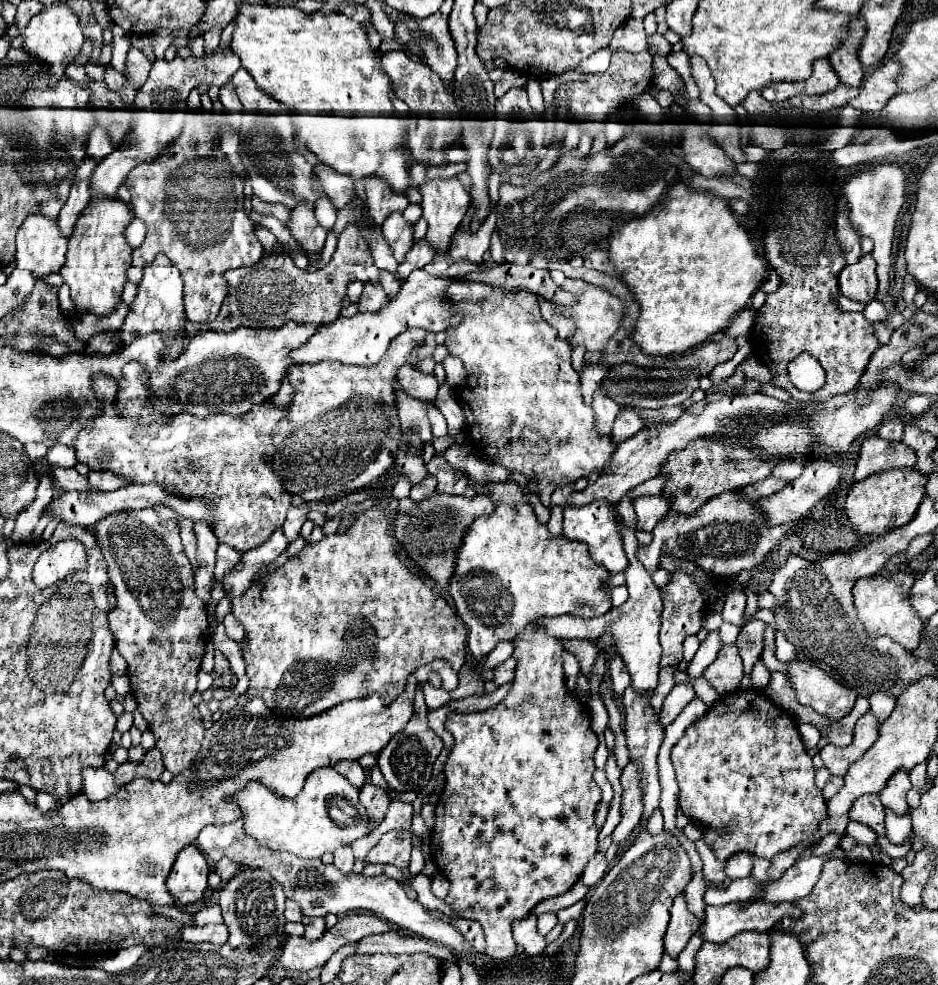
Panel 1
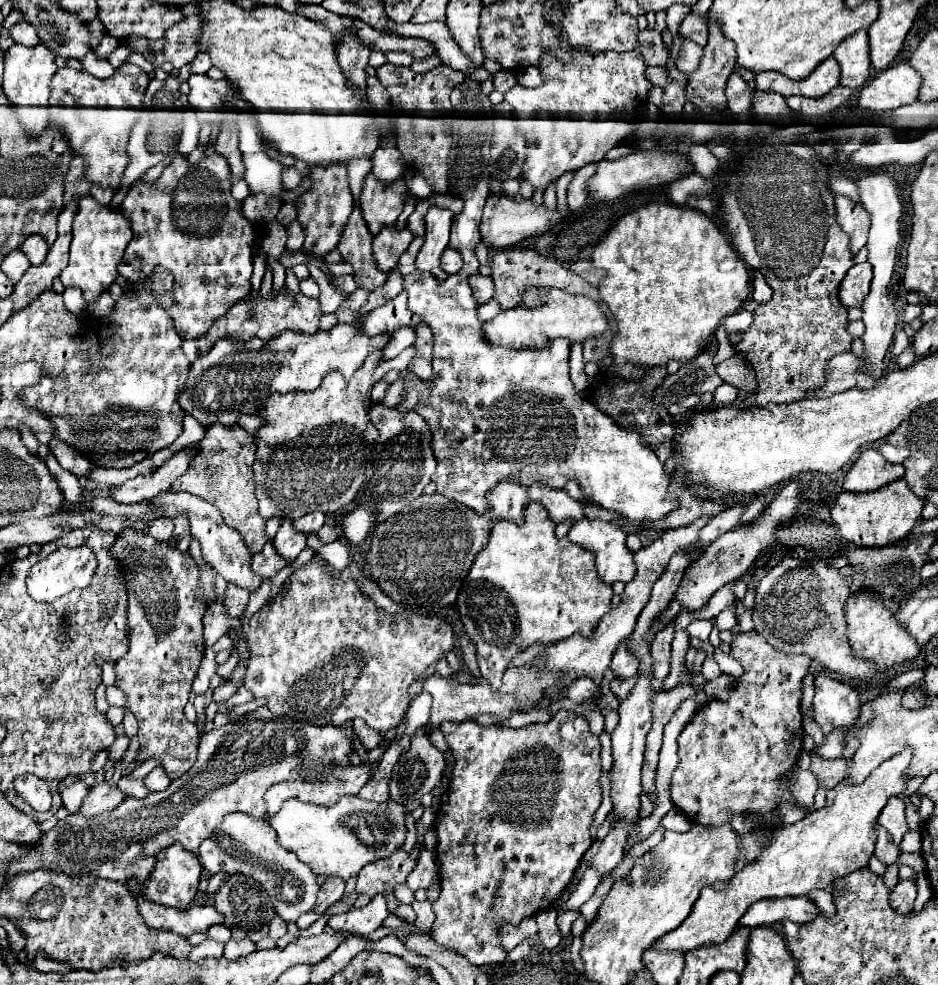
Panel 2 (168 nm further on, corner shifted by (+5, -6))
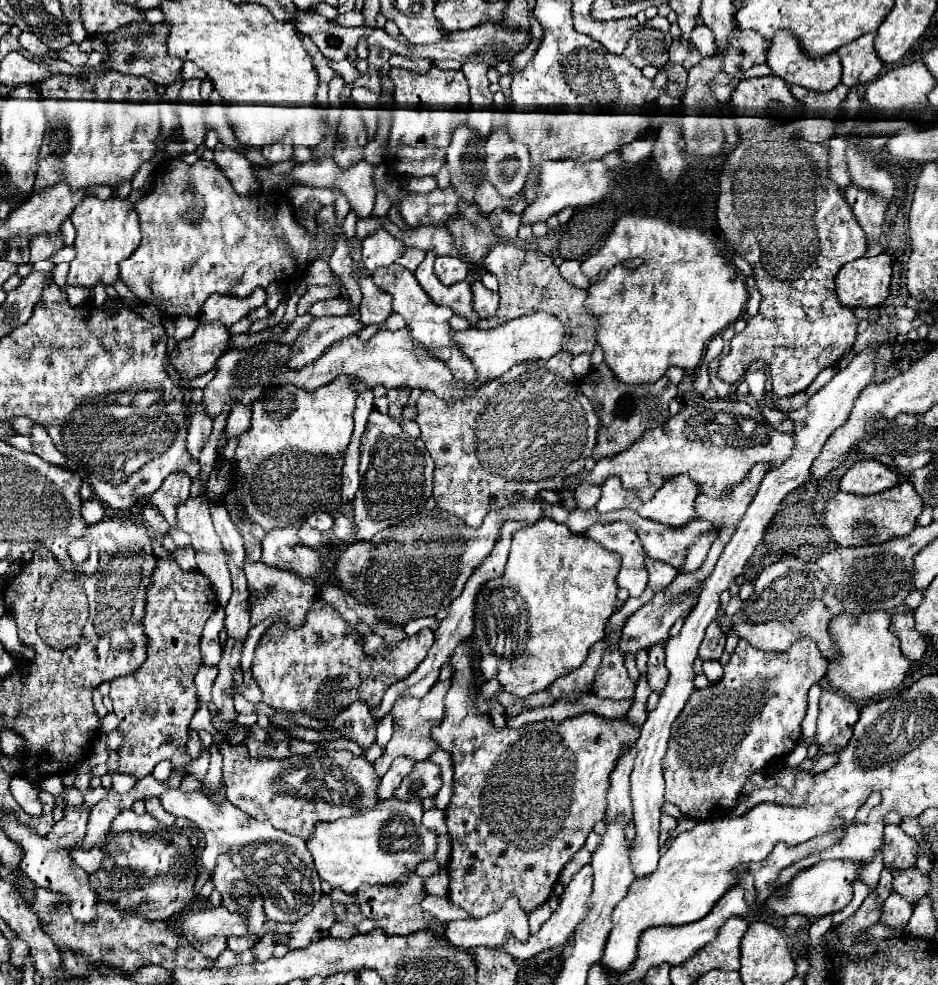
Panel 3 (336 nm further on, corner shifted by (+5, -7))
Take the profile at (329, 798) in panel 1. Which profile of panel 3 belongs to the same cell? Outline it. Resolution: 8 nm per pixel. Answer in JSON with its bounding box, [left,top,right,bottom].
[307,797,437,893]

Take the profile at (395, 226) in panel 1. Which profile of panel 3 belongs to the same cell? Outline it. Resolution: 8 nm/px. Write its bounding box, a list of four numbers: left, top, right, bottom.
[363,229,405,273]

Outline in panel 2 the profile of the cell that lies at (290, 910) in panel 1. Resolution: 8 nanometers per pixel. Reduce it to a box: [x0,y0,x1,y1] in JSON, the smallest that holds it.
[269,916,287,940]

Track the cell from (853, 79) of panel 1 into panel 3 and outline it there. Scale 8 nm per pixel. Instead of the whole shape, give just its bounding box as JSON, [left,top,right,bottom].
[837,33,883,87]

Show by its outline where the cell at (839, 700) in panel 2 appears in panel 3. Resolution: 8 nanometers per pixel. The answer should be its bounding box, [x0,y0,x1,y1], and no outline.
[815,689,859,753]

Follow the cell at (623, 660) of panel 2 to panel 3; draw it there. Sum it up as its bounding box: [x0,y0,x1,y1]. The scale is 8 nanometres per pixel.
[621,591,695,653]

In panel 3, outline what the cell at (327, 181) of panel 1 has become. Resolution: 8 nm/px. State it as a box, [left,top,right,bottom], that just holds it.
[359,277,393,325]

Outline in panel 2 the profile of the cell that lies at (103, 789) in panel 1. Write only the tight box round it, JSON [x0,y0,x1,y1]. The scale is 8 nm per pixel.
[59,780,89,814]

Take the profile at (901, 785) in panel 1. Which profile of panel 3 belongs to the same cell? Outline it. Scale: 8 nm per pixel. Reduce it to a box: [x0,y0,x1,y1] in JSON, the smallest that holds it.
[883,825,917,869]

